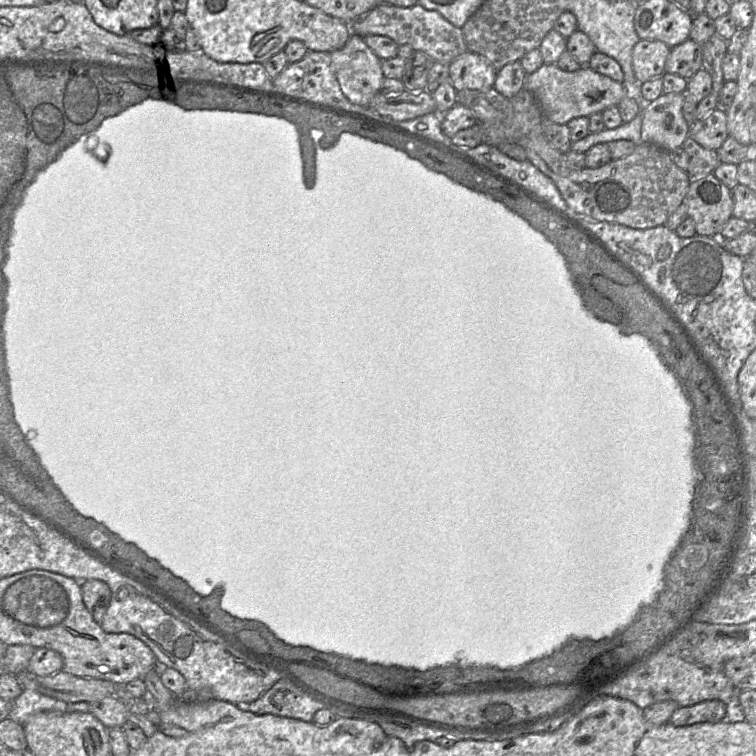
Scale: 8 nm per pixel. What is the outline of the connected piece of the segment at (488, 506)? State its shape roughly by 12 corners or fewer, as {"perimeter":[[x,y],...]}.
{"perimeter":[[147,100],[16,423],[282,640],[626,628],[690,407],[502,204]]}

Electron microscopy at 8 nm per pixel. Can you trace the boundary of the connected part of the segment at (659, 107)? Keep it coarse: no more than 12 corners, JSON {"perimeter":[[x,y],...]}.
{"perimeter":[[685,93],[644,103],[642,143],[682,147]]}

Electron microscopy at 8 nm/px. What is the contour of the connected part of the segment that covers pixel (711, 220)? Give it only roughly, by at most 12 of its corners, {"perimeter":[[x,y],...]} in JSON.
{"perimeter":[[713,173],[691,180],[685,203],[698,235],[733,217],[732,190]]}

